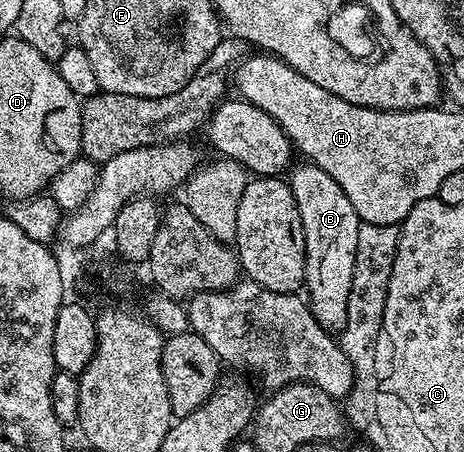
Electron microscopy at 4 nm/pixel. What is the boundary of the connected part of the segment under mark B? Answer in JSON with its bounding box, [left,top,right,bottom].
[289,164,361,331]

